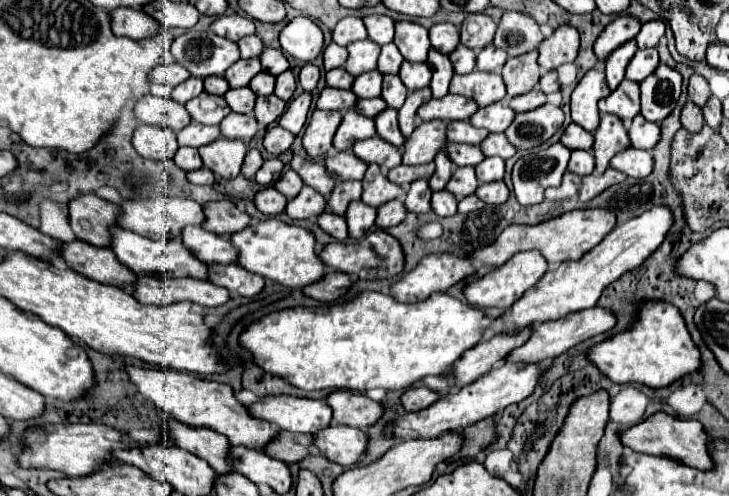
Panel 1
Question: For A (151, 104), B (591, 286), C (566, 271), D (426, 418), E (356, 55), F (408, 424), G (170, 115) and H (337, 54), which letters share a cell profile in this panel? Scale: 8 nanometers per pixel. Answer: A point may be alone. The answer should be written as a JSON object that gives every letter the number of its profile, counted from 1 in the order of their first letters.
{"A":1,"B":2,"C":2,"D":3,"E":4,"F":3,"G":1,"H":5}

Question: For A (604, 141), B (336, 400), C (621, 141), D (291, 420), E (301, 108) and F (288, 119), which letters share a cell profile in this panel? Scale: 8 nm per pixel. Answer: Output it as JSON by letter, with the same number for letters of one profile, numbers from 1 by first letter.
{"A":1,"B":2,"C":1,"D":3,"E":4,"F":4}

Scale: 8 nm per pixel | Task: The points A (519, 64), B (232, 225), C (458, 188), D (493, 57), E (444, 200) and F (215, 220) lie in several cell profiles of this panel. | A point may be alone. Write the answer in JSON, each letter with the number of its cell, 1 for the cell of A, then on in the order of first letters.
{"A":1,"B":2,"C":3,"D":4,"E":5,"F":2}

